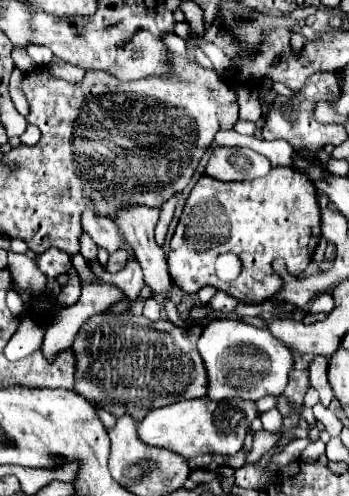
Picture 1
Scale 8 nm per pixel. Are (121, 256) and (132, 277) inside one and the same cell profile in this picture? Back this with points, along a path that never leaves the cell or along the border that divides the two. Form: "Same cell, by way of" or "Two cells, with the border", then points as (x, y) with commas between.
Two cells, with the border (107, 271), (110, 273), (117, 273), (118, 271), (124, 269), (124, 267), (129, 263), (129, 260), (134, 259)

